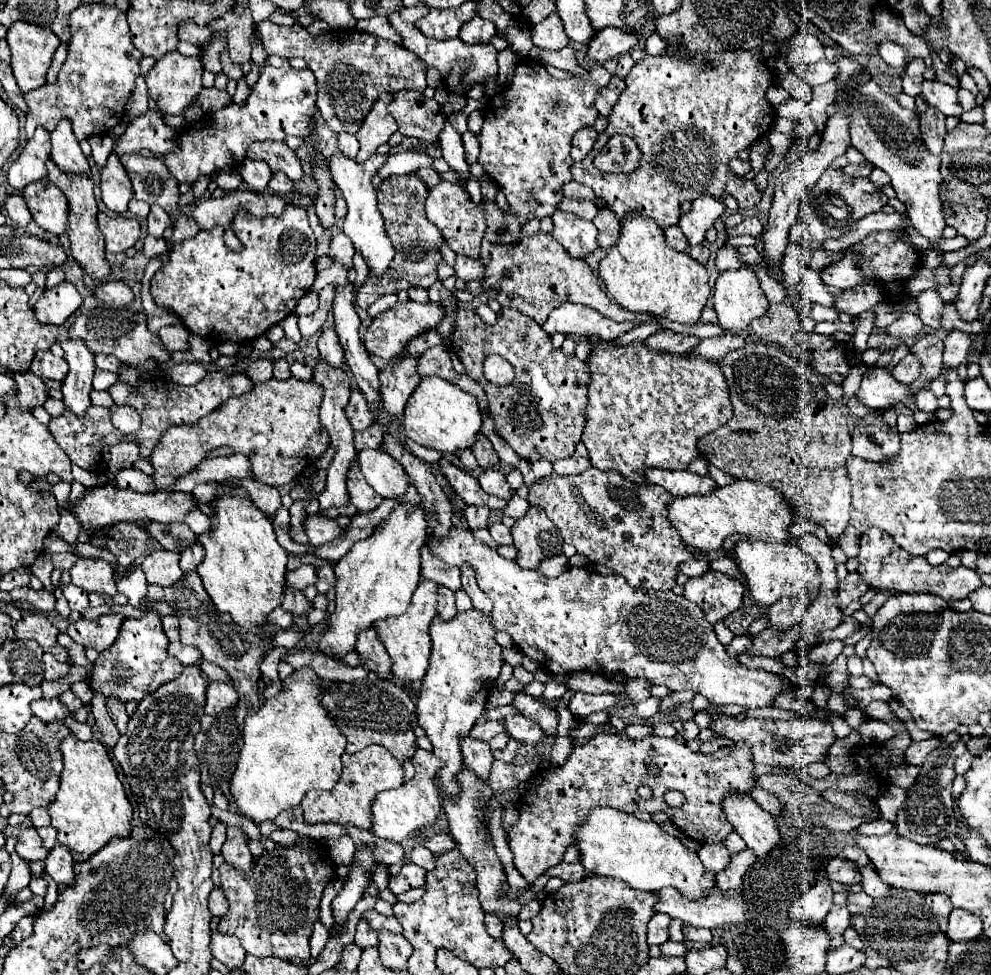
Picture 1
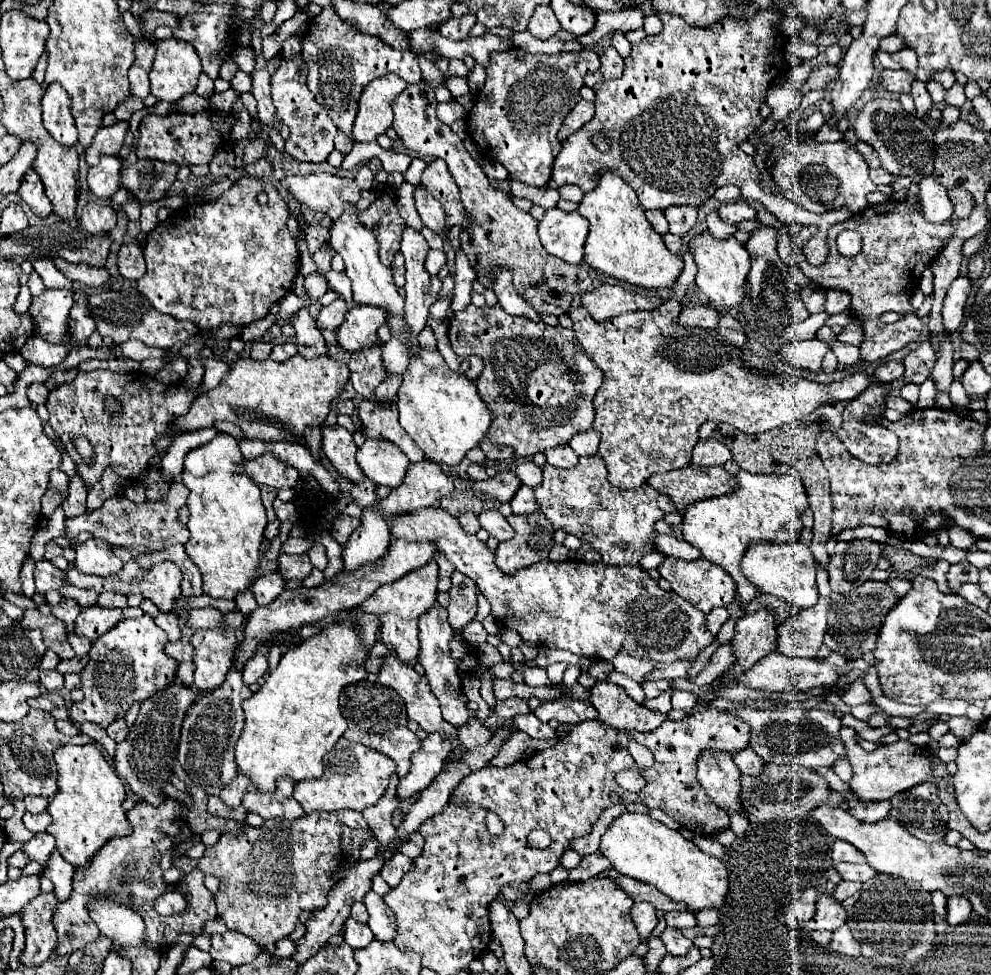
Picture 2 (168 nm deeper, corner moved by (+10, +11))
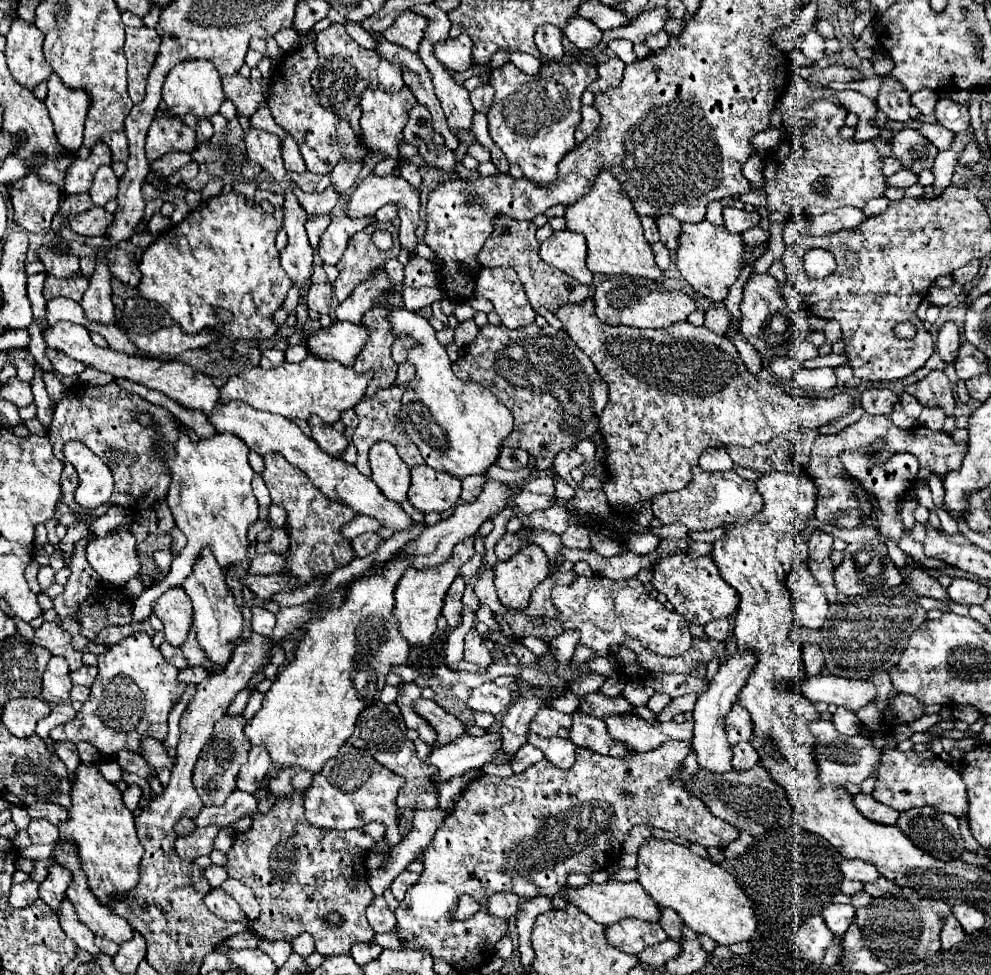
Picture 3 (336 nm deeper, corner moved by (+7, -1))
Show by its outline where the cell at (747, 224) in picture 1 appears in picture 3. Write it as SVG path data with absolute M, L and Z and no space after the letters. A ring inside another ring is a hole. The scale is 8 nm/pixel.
M732 206L724 208L724 226L728 232L734 234L742 234L744 230L750 230L758 224L760 214L758 212L746 212L746 210L738 210Z

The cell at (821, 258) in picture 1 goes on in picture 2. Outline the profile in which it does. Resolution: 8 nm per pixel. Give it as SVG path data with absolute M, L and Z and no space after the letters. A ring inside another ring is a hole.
M951 188L947 190L949 200L955 208L953 216L941 224L927 222L923 218L923 210L915 208L909 200L883 200L875 206L867 206L863 212L853 214L849 220L835 224L829 228L829 258L823 266L811 266L807 264L803 256L803 244L811 236L811 228L803 228L797 236L791 238L793 248L793 260L797 260L799 270L813 280L813 284L821 290L843 290L851 296L851 310L849 314L861 322L863 328L863 344L859 346L861 360L875 362L881 360L901 348L905 348L909 342L917 340L921 336L923 320L917 316L915 308L911 306L911 294L917 290L923 270L935 260L935 256L947 246L947 240L953 236L955 228L953 222L967 218L975 206L975 200L971 192L965 188ZM843 228L857 230L863 240L863 248L857 256L847 258L839 254L835 238ZM887 310L901 312L905 318L897 324L881 324L879 316Z

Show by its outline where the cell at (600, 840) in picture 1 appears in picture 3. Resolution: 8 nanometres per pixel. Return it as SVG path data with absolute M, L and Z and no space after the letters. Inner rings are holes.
M650 838L638 850L636 870L644 892L648 892L658 906L672 908L690 930L712 936L716 944L730 946L734 942L744 942L756 932L754 906L738 888L732 874L720 864L712 864L712 860L692 854L686 846Z

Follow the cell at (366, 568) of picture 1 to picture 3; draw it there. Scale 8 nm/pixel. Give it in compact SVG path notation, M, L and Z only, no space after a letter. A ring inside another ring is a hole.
M414 466L412 486L408 492L408 502L428 514L428 512L446 512L454 508L460 500L460 480L446 472L432 470L430 466Z

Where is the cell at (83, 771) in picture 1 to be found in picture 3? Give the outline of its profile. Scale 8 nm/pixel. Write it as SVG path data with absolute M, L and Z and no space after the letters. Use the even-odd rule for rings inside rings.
M80 764L72 780L72 808L68 820L58 824L60 840L72 840L80 852L80 864L88 874L88 888L102 902L108 904L110 896L130 892L138 882L138 864L144 848L136 836L134 814L124 806L122 792L116 784L108 782L94 764Z

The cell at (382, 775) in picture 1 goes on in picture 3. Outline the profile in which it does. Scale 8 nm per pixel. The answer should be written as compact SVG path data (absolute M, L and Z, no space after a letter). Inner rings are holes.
M344 744L340 748L340 752L332 760L326 762L322 772L314 776L310 788L304 792L306 820L322 830L360 828L368 822L382 822L386 826L388 850L384 854L369 854L369 862L366 861L367 868L379 868L388 860L390 848L400 842L394 800L402 786L404 786L402 776L390 772L388 768L384 768L382 764L378 764L376 760L372 760L368 754L360 752L358 748Z

